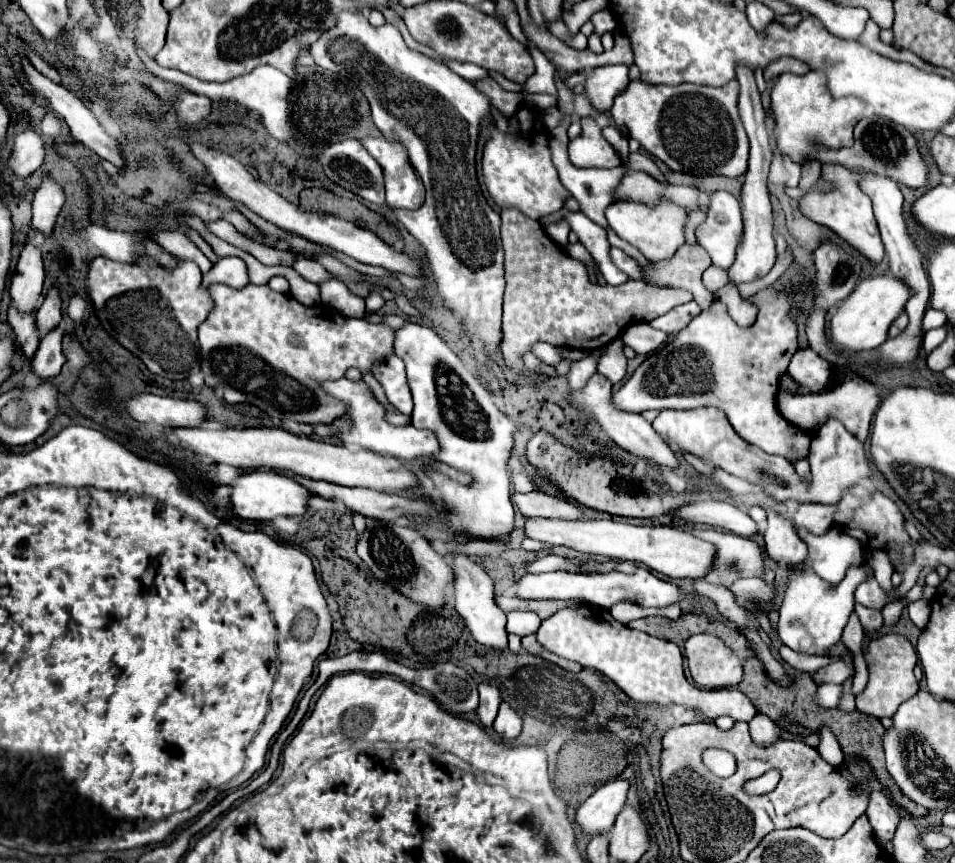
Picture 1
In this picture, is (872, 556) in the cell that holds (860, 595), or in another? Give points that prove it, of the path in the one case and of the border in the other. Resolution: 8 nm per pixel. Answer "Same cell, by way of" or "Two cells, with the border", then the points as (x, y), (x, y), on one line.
Two cells, with the border (869, 569), (874, 572), (875, 579), (881, 586), (881, 589), (891, 596)

